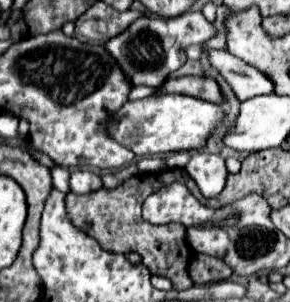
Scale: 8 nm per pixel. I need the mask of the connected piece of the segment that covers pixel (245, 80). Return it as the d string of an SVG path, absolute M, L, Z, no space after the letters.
M209 50L209 60L231 84L239 100L249 100L251 96L273 92L273 82L267 76L263 76L261 70L243 64L227 50Z

